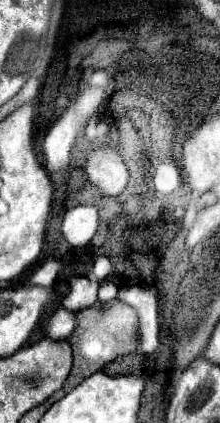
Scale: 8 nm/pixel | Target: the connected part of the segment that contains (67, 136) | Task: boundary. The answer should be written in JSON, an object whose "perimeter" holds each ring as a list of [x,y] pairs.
{"perimeter":[[[87,89],[71,107],[67,107],[59,121],[49,129],[43,141],[43,153],[47,163],[45,167],[51,175],[69,169],[71,145],[75,143],[83,121],[87,121],[89,115],[95,115],[99,111],[103,97],[105,97],[103,89]]]}

